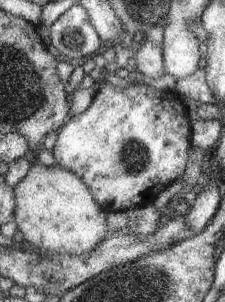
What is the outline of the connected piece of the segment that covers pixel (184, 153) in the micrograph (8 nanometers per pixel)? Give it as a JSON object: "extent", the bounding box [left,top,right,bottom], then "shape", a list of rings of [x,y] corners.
{"extent":[52,84,192,212],"shape":[[[143,84],[127,88],[107,85],[96,92],[93,104],[83,114],[67,120],[57,134],[52,151],[59,165],[86,181],[100,205],[111,212],[130,211],[152,205],[171,182],[185,174],[192,147],[191,125],[186,102],[176,90],[163,92]]]}

